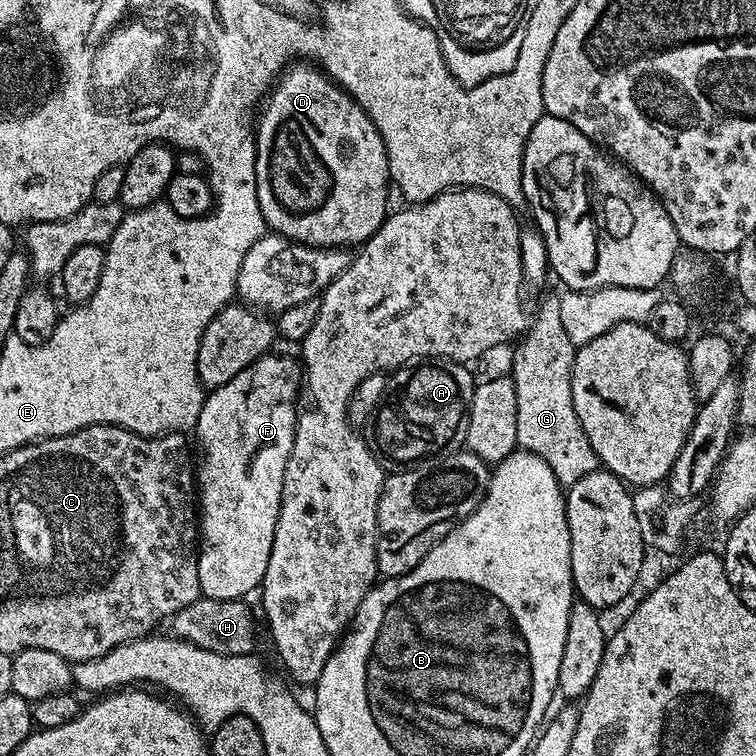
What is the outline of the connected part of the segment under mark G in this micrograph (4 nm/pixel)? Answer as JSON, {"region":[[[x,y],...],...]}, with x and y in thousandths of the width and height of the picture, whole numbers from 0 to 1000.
{"region":[[[737,390],[716,399],[714,414],[708,414],[696,443],[681,456],[675,496],[685,516],[684,589],[694,598],[712,601],[733,622],[733,632],[742,643],[755,643],[765,632],[790,623],[791,610],[770,558],[765,558],[765,548],[759,548],[757,485],[763,456],[754,452],[754,442],[743,431],[741,398]]]}

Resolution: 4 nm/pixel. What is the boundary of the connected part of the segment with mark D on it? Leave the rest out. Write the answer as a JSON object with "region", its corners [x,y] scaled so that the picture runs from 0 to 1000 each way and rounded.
{"region":[[[392,82],[377,89],[373,99],[364,107],[362,115],[353,123],[352,136],[348,143],[349,149],[341,153],[337,160],[336,179],[339,181],[339,255],[341,257],[341,272],[347,278],[351,298],[364,311],[376,312],[381,317],[392,319],[394,323],[407,323],[411,328],[475,325],[491,315],[505,299],[509,286],[515,284],[516,280],[516,274],[513,275],[516,234],[511,193],[505,188],[495,161],[489,161],[484,146],[479,146],[479,140],[474,140],[474,135],[468,135],[468,130],[462,122],[455,120],[448,111],[442,110],[433,95],[407,82]]]}

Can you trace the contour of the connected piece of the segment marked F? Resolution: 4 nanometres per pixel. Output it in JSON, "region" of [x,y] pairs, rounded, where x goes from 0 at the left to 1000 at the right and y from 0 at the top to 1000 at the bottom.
{"region":[[[356,468],[344,472],[325,489],[310,495],[304,505],[294,511],[279,515],[271,522],[267,548],[262,548],[262,558],[257,567],[259,582],[265,586],[262,593],[262,770],[266,784],[278,794],[316,794],[327,790],[327,783],[333,783],[345,776],[352,759],[352,749],[357,749],[357,728],[362,722],[362,701],[368,696],[368,680],[370,679],[370,665],[373,664],[373,638],[378,627],[378,611],[386,599],[386,586],[392,573],[392,553],[394,538],[392,540],[392,517],[399,513],[399,487],[381,471],[364,471]]]}

